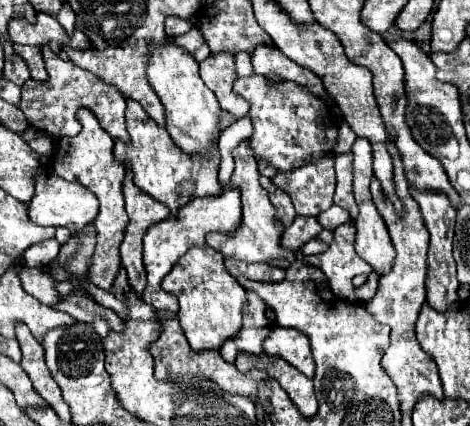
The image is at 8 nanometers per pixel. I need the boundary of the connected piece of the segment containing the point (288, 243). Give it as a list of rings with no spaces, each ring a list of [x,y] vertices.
[[[296,216],[292,226],[284,228],[282,232],[282,246],[298,252],[308,240],[316,238],[322,232],[322,226],[316,218],[306,218],[306,216]]]

